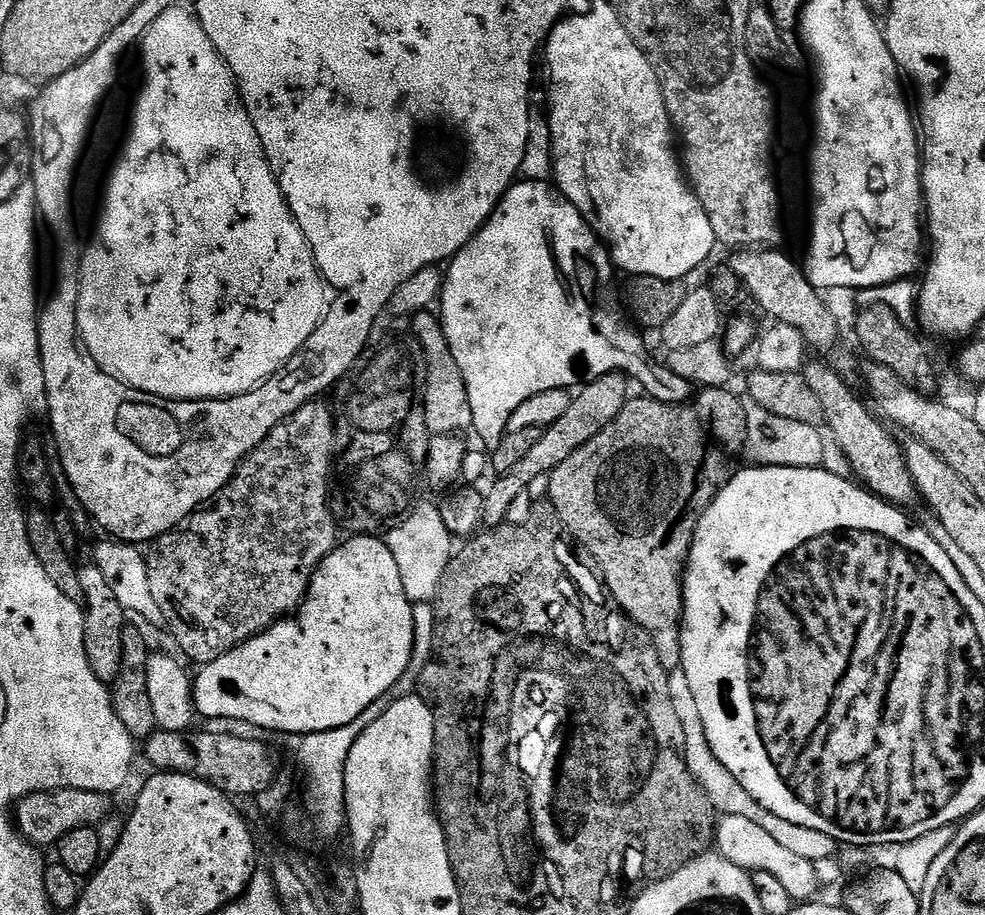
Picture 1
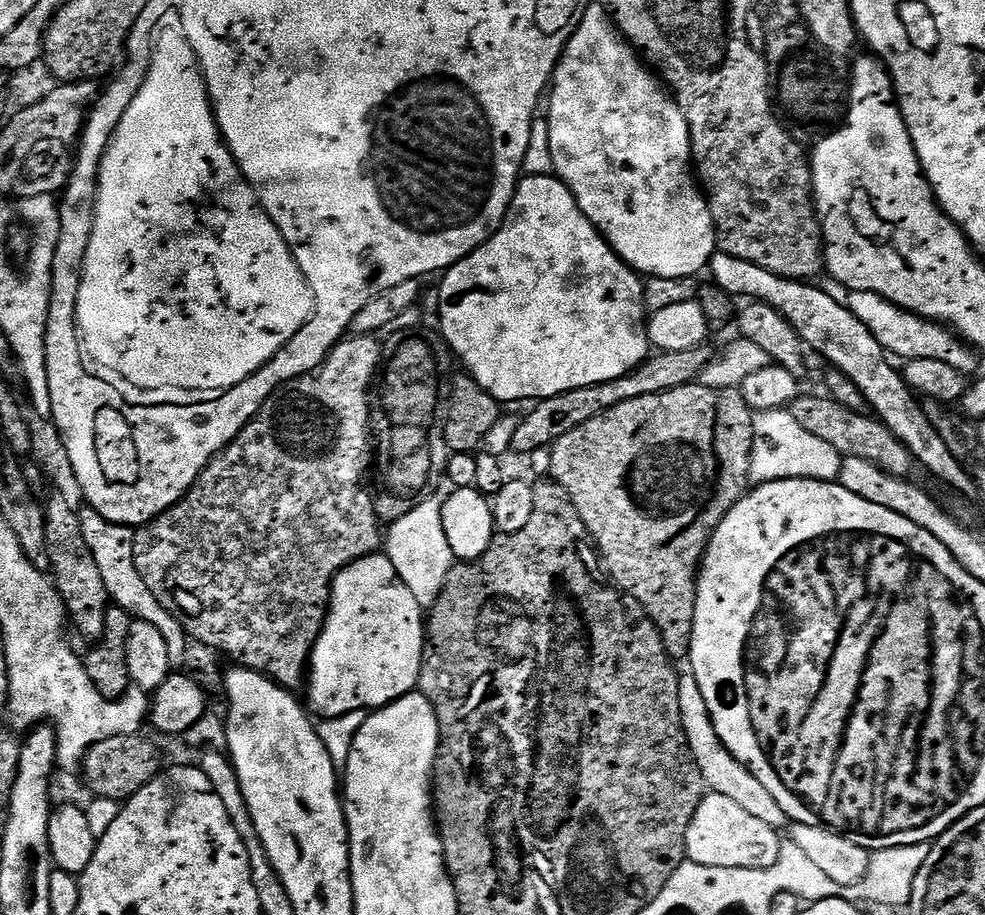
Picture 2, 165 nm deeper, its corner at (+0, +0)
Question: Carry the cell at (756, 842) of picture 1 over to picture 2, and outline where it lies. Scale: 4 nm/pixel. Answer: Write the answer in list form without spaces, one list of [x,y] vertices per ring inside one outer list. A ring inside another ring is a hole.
[[[717,792],[705,795],[704,800],[698,806],[694,818],[690,822],[690,830],[686,830],[686,856],[691,863],[698,866],[722,866],[723,868],[774,868],[781,862],[780,860],[780,836],[777,829],[766,826],[766,822],[761,822],[758,818],[753,818],[747,810],[742,810],[742,806],[737,806],[731,798],[722,798],[722,794]]]

